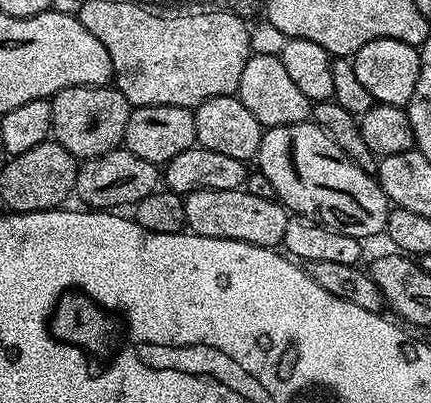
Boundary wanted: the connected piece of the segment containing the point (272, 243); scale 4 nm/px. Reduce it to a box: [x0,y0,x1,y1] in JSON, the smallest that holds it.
[184,188,291,249]

